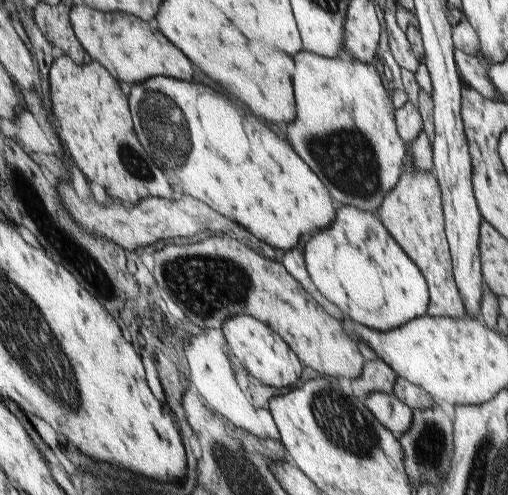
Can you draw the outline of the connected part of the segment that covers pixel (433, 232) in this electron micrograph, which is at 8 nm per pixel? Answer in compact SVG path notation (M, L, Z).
M410 149L403 174L396 188L385 197L378 217L398 246L404 250L408 258L416 264L424 276L429 288L429 305L427 314L431 317L448 317L463 319L467 316L463 305L462 294L458 294L456 282L452 276L452 261L446 234L444 234L444 217L442 216L443 200L440 200L438 182L432 173L417 171L411 165Z

